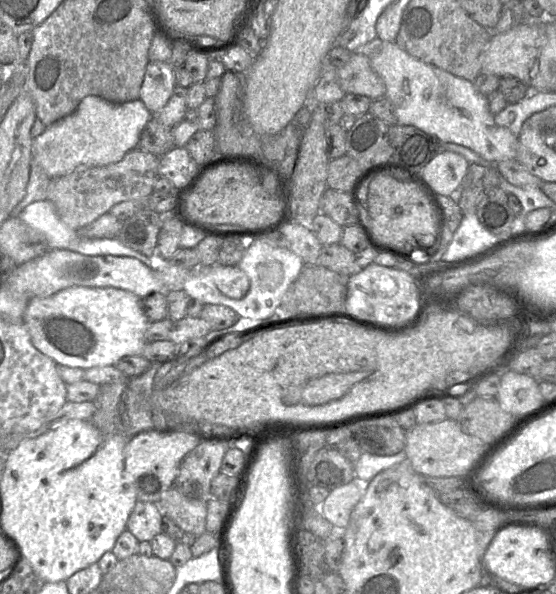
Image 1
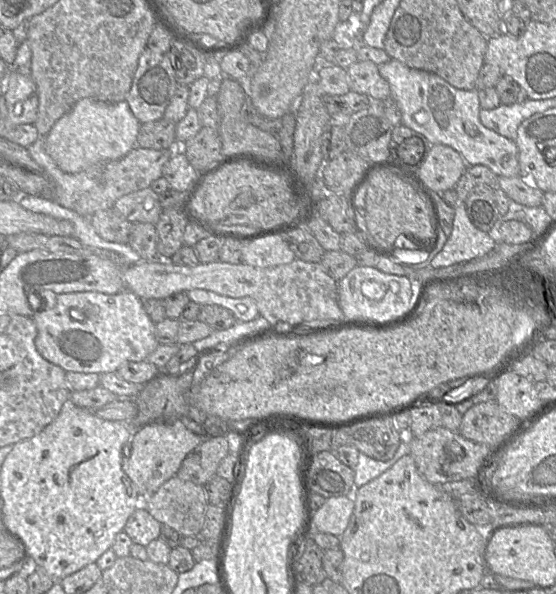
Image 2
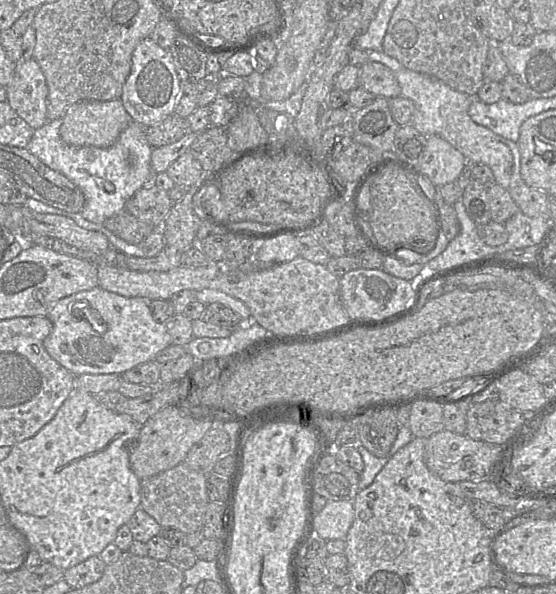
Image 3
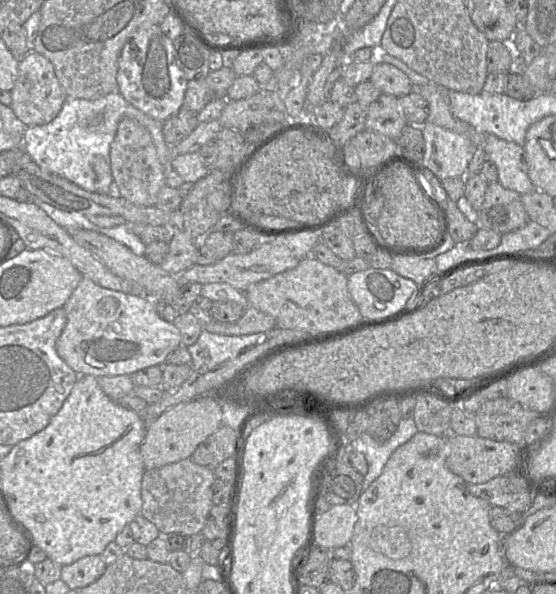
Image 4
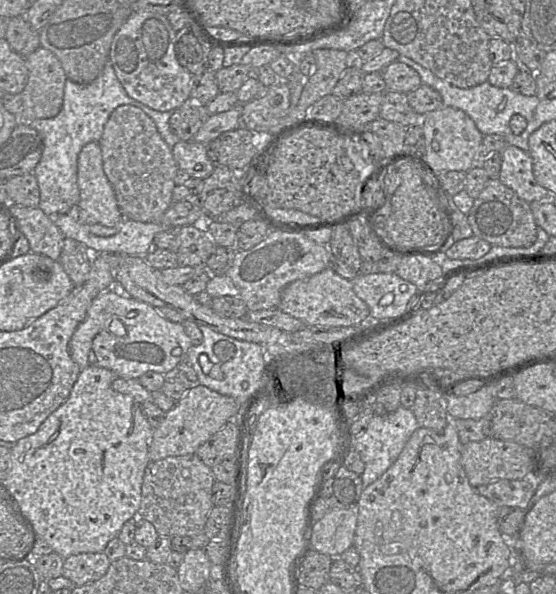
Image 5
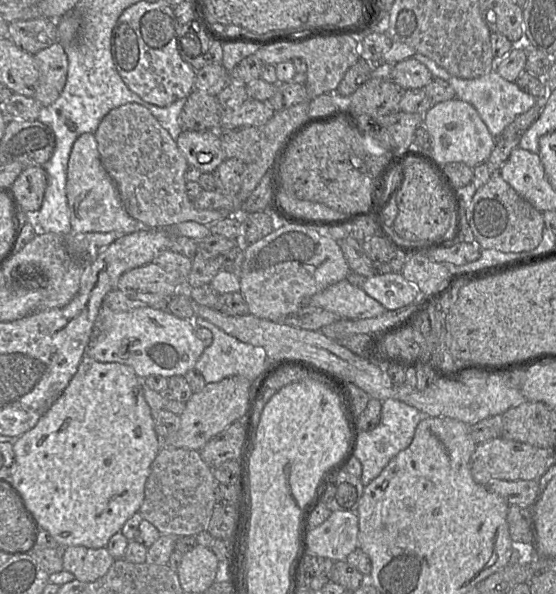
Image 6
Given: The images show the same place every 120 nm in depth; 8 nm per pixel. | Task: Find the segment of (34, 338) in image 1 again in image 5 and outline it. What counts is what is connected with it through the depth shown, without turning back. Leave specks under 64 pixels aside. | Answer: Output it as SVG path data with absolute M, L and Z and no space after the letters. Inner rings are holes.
M65 237L59 262L74 285L81 285L89 277L94 259L101 253L87 248L85 244L75 239ZM107 290L100 293L89 306L86 317L78 325L69 342L71 358L81 369L89 366L107 368L121 378L139 378L147 371L166 374L187 357L193 342L182 323L163 317L157 308L130 296Z

